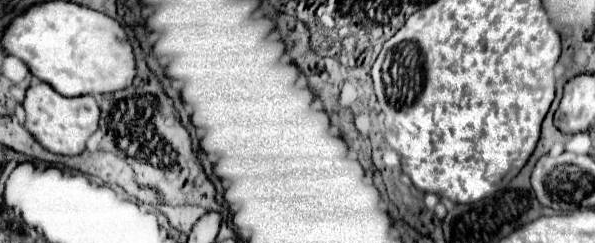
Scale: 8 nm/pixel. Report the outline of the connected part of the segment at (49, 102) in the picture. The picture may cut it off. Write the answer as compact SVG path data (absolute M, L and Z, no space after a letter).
M33 83L27 89L23 109L25 109L25 129L33 135L33 139L41 147L59 155L83 153L87 137L97 131L99 123L99 107L93 95L63 97L57 91L53 91L47 83Z

